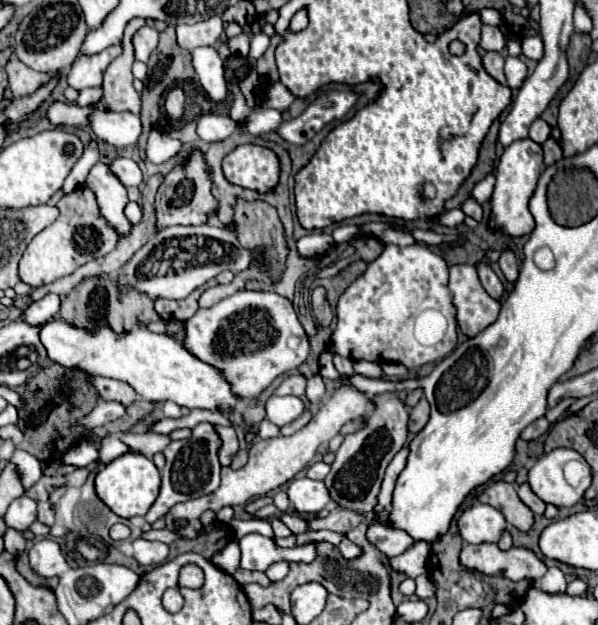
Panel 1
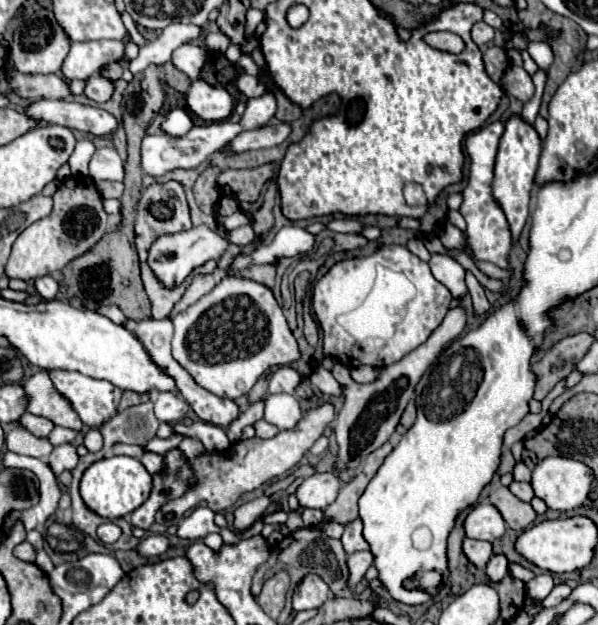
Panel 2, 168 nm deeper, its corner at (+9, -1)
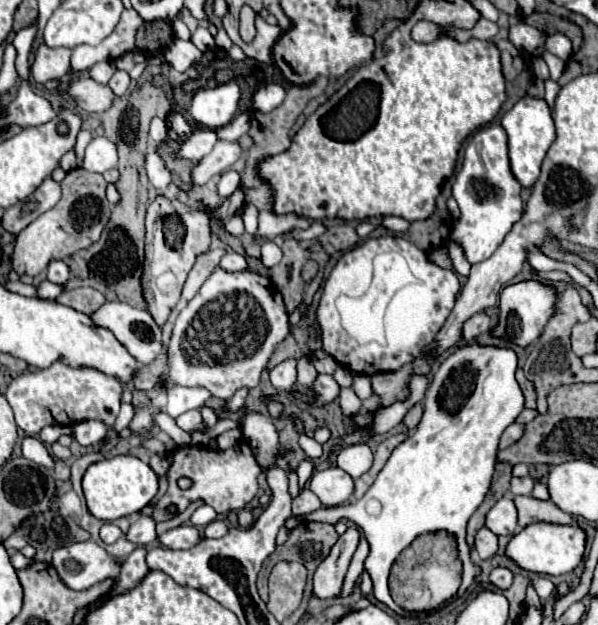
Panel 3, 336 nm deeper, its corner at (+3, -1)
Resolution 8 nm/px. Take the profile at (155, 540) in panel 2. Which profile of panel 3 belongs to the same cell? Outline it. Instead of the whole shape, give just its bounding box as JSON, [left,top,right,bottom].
[160,524,202,550]

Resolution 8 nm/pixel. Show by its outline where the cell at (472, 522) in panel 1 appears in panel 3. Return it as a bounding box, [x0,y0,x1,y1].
[486,498,516,536]

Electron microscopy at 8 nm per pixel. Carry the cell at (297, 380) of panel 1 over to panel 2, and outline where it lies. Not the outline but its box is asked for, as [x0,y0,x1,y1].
[268,366,302,394]

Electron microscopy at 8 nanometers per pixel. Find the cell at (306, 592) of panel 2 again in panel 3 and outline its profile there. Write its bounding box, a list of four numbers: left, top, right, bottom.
[314,528,360,598]

